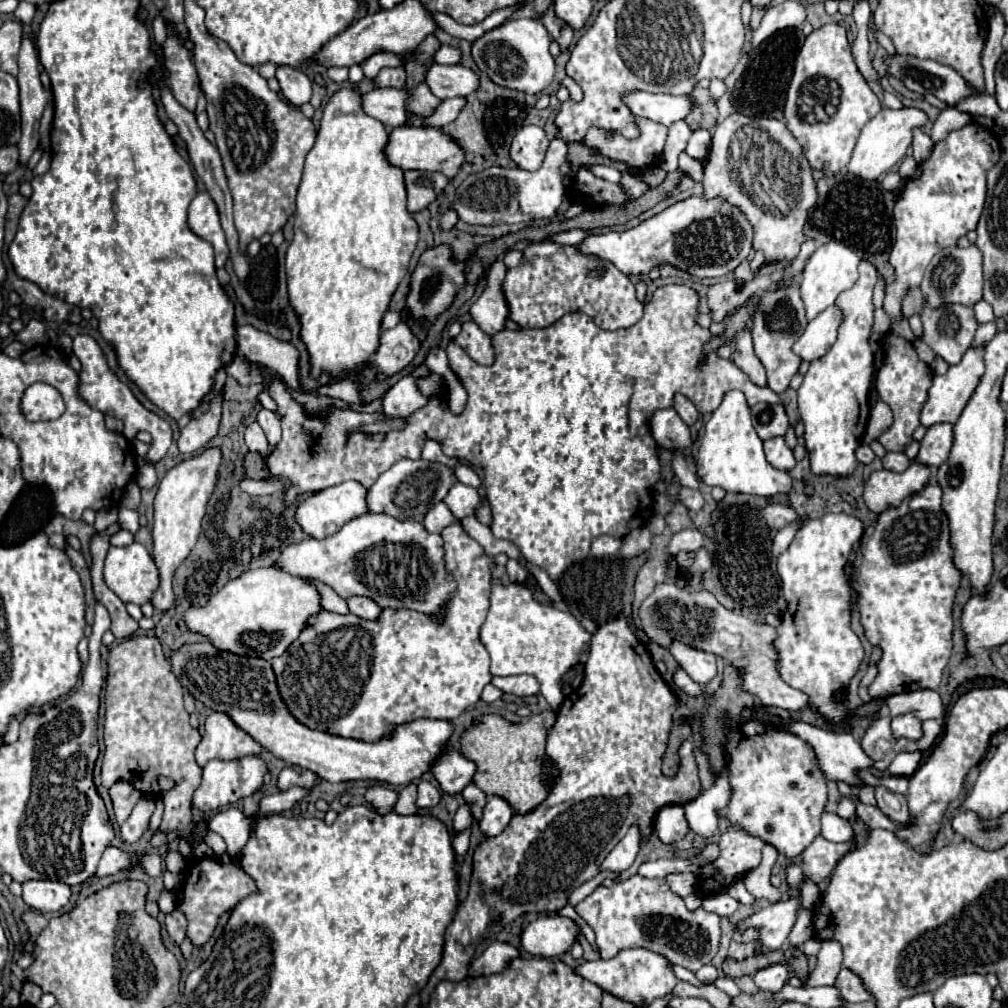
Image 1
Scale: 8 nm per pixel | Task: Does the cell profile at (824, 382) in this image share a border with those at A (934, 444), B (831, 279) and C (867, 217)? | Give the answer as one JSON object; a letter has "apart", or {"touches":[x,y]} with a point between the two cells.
{"A":"apart","B":{"touches":[852,285]},"C":{"touches":[873,265]}}

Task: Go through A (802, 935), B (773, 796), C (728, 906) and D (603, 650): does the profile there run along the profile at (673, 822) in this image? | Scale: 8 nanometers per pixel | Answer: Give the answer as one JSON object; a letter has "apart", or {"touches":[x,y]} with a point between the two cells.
{"A":"apart","B":"apart","C":"apart","D":{"touches":[659,810]}}

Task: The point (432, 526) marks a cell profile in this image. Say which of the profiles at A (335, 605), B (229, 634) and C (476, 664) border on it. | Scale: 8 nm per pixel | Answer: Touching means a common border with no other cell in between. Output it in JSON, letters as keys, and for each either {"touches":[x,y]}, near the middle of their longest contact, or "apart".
{"A":"apart","B":"apart","C":{"touches":[447,526]}}

